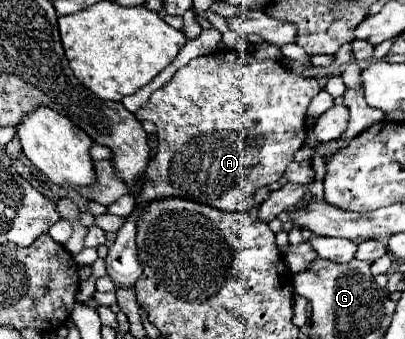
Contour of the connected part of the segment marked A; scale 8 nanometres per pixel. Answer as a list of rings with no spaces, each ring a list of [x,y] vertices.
[[[237,50],[193,58],[187,66],[179,68],[163,88],[155,90],[149,102],[135,112],[135,118],[155,122],[159,148],[145,168],[143,190],[137,198],[139,202],[135,210],[125,218],[125,224],[117,232],[117,238],[105,258],[107,274],[115,280],[115,284],[133,286],[143,270],[137,258],[135,228],[145,202],[185,198],[229,212],[247,212],[249,208],[253,208],[255,190],[279,180],[287,164],[293,160],[293,154],[305,144],[305,110],[319,90],[321,88],[315,78],[297,76],[275,60],[257,60],[251,52]]]

